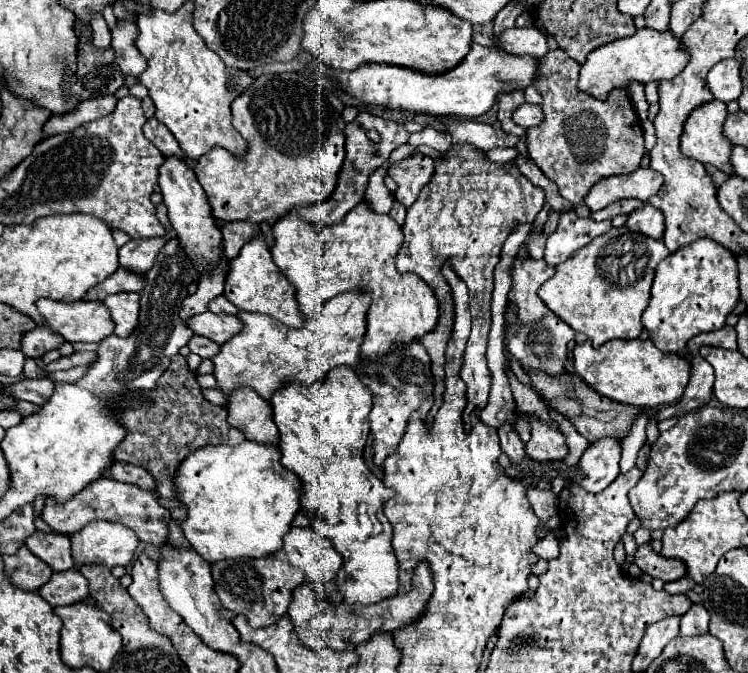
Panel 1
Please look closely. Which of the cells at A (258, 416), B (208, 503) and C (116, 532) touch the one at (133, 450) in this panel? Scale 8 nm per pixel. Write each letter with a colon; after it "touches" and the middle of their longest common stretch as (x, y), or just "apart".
A: touches (233, 425)
B: touches (192, 453)
C: apart

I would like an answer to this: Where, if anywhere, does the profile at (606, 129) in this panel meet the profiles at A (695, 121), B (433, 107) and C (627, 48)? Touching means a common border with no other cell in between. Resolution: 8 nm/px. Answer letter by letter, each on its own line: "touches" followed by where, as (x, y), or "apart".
A: apart
B: touches (538, 72)
C: touches (592, 96)

